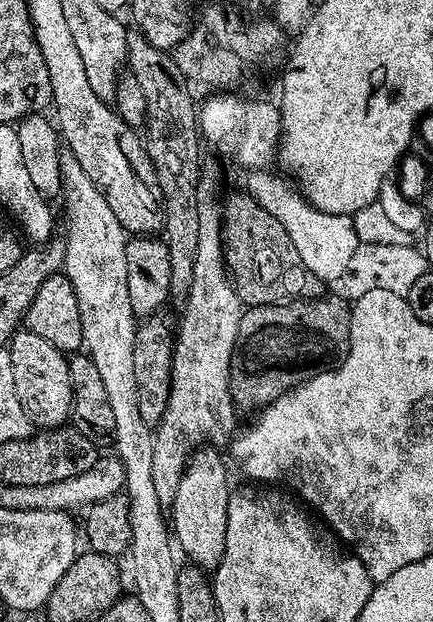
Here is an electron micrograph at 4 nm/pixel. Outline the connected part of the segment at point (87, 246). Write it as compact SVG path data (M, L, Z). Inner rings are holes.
M68 150L63 151L60 158L60 174L60 200L61 203L66 203L64 275L72 282L72 290L76 290L82 323L82 343L90 360L96 362L96 370L108 393L108 403L112 405L112 415L116 417L112 445L114 444L113 451L125 472L124 492L130 502L132 538L128 560L134 563L133 591L142 594L145 588L172 590L178 584L180 560L176 555L171 525L167 517L166 520L162 517L163 501L156 494L156 486L152 486L154 432L151 425L140 418L138 387L132 362L136 317L128 298L128 234L124 226L120 226L120 218L112 214L108 198L104 198L96 182L92 182L92 178L88 178L88 174L80 170L80 162L76 162L76 158Z

